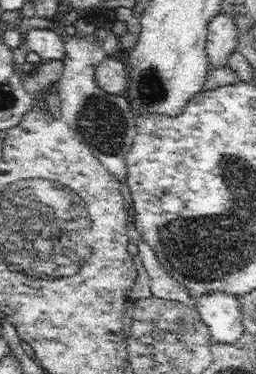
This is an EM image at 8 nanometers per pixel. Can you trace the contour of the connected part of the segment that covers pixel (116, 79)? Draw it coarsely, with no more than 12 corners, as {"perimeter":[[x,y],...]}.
{"perimeter":[[106,57],[95,82],[111,95],[128,89],[127,66]]}

